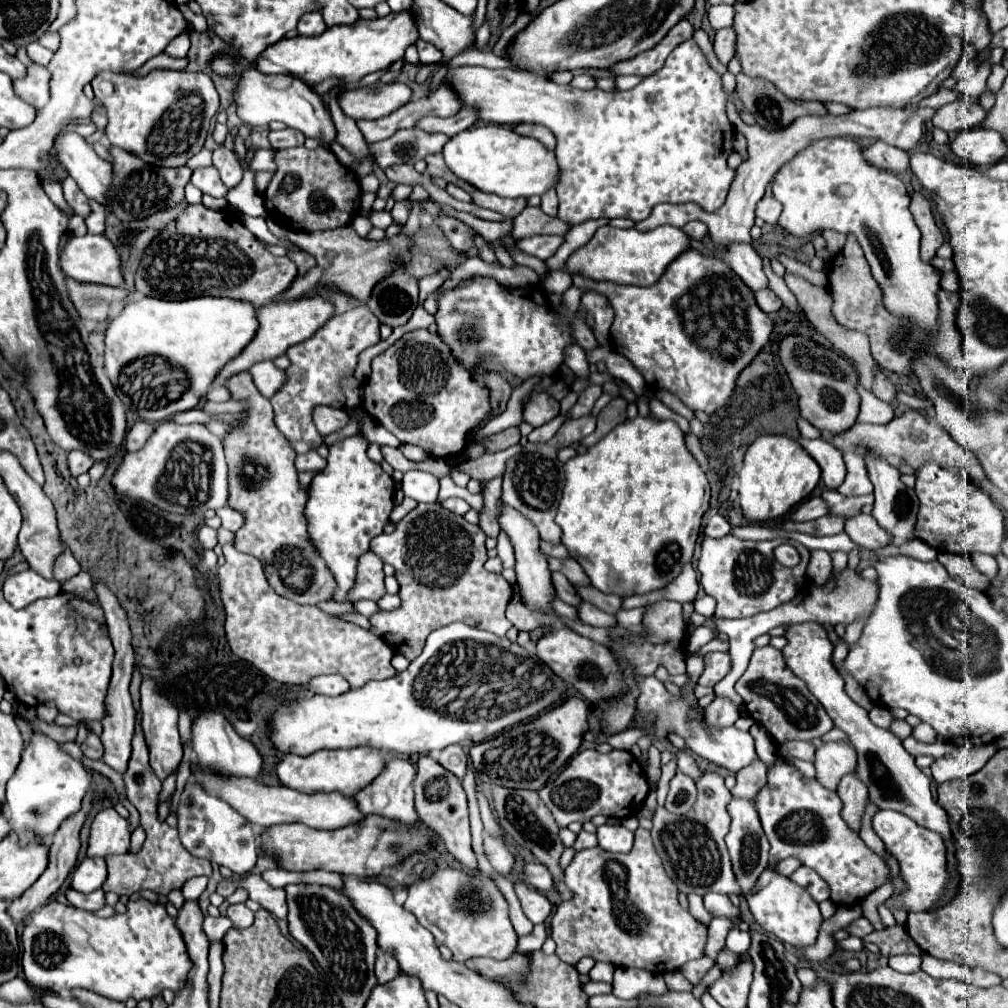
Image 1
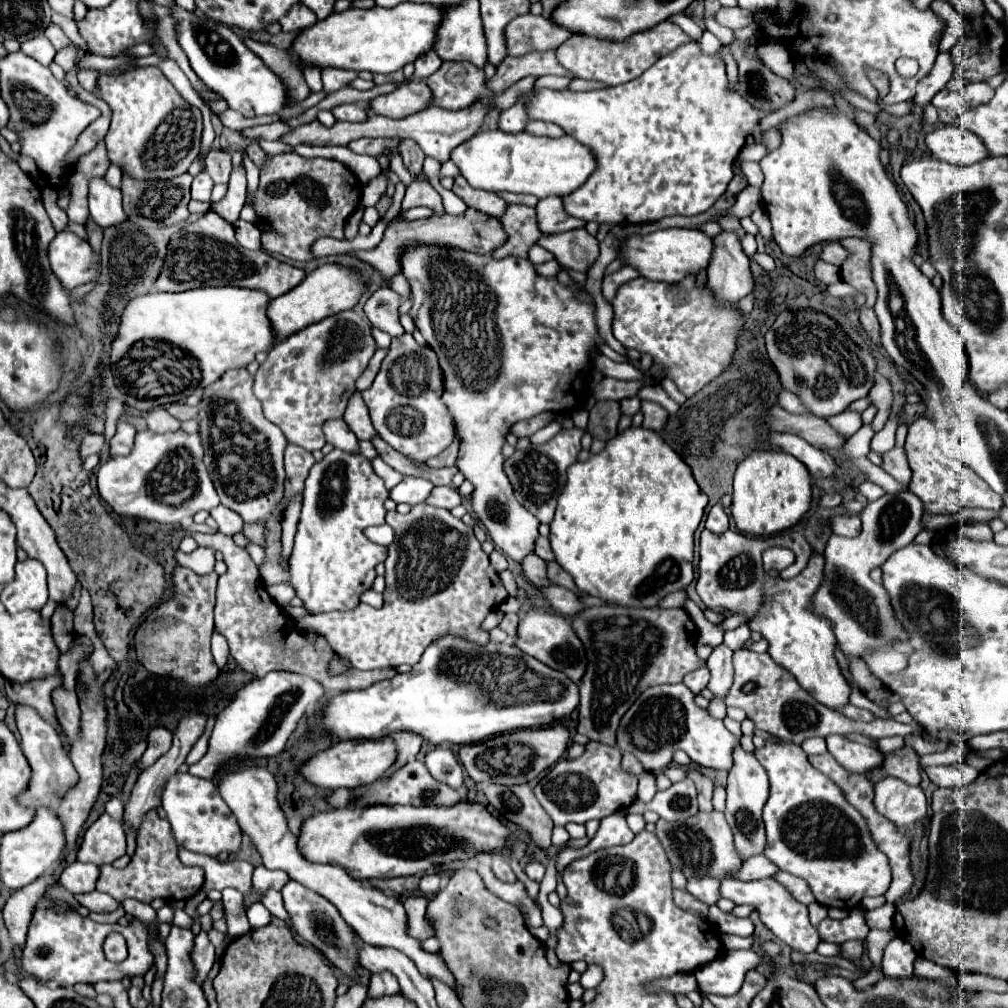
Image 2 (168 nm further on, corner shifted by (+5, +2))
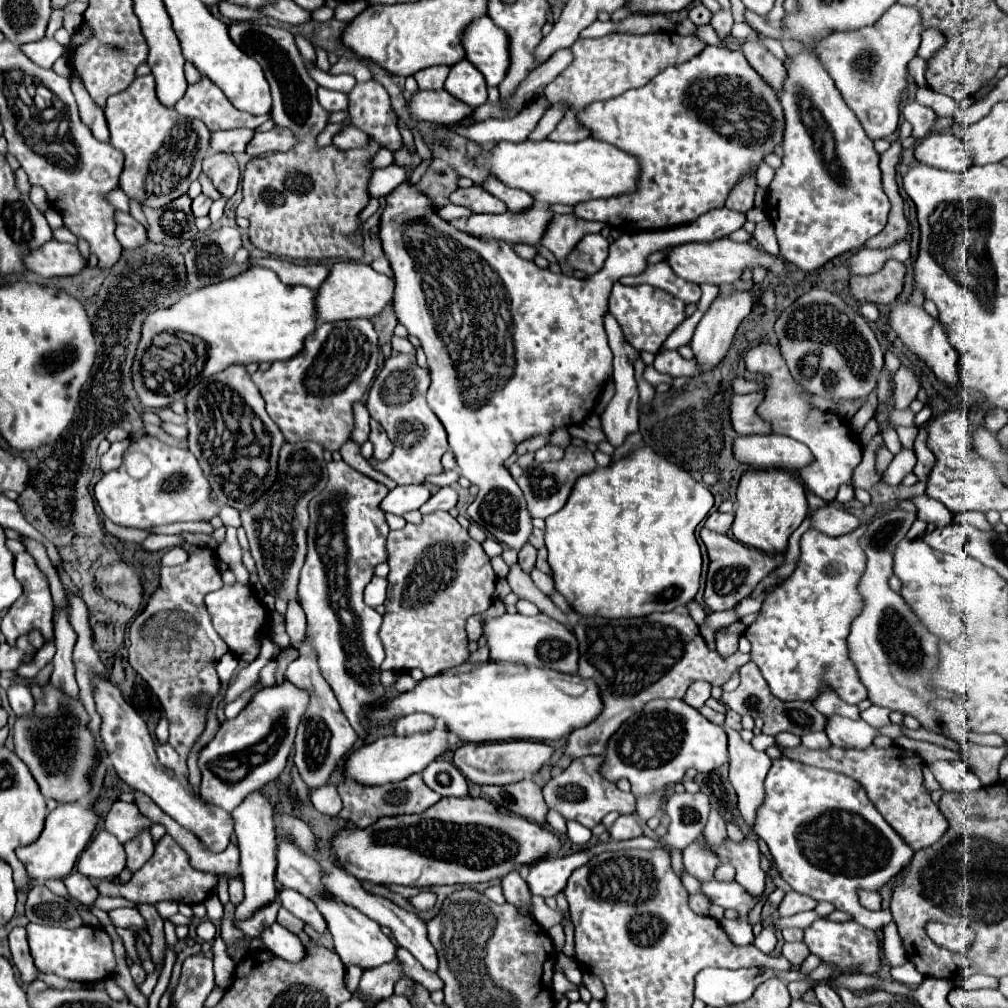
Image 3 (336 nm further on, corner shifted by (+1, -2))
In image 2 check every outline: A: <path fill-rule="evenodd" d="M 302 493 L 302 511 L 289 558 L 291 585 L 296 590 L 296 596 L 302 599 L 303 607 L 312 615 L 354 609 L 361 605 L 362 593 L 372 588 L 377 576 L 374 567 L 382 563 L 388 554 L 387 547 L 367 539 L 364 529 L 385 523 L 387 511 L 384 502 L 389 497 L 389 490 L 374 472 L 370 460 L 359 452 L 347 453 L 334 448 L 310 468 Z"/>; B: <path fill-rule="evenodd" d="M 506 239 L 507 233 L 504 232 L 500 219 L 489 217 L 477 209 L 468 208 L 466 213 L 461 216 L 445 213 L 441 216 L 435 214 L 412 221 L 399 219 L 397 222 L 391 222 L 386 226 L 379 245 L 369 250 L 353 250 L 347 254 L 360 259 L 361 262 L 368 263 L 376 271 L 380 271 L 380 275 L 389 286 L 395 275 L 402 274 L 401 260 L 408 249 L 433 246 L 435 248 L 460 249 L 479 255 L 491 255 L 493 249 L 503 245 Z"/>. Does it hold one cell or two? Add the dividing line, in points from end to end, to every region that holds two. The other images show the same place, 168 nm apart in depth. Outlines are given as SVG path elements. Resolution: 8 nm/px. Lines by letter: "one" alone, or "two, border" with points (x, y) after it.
A: one
B: one

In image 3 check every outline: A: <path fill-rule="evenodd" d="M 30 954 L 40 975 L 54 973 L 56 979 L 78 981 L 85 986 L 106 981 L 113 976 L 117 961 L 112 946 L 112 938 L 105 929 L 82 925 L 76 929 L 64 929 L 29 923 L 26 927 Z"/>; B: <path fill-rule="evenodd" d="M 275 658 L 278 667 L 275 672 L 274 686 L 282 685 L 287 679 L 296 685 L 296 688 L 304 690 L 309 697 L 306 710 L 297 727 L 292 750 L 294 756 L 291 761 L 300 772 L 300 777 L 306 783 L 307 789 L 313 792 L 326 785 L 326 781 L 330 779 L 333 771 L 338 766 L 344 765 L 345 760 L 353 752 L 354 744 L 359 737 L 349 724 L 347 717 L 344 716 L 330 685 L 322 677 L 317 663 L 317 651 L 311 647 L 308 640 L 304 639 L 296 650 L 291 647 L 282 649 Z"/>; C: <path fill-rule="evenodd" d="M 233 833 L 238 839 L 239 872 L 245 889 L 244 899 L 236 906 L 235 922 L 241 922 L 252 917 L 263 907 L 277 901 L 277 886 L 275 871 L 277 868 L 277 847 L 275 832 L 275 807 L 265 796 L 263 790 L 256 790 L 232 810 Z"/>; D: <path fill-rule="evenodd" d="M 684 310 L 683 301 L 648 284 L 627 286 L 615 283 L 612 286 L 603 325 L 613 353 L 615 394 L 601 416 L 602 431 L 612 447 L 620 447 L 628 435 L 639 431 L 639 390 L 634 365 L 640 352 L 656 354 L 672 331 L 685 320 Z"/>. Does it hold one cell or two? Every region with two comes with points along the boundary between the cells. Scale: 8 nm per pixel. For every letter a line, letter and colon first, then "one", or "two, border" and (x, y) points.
A: one
B: two, border (297, 649), (297, 657), (285, 669), (284, 676), (286, 678)
C: one
D: two, border (606, 311), (619, 324), (625, 340), (640, 351)

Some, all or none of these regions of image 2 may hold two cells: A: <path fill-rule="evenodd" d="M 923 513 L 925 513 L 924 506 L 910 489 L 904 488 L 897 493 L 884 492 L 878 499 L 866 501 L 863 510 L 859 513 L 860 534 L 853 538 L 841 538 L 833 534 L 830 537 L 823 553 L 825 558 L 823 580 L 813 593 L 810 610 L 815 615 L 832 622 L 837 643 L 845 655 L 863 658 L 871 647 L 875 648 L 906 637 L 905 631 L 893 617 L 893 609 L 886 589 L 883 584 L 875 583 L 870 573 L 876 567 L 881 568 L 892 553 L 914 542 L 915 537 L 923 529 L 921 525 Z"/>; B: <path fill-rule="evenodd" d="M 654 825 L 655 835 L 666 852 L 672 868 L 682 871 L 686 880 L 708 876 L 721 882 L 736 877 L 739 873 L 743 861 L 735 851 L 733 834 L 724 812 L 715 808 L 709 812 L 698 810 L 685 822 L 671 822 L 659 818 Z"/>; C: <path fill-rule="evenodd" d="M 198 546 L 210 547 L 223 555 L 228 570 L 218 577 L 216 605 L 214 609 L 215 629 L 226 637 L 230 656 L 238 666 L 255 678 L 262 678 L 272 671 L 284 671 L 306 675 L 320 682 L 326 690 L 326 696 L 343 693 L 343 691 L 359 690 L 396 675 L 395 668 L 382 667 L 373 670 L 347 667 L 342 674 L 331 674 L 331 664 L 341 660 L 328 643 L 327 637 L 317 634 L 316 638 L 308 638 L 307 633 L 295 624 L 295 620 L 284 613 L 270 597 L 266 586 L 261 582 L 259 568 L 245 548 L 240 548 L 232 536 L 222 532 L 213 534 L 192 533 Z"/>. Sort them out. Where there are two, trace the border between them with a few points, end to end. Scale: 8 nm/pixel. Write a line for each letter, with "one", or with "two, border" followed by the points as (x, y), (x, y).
A: one
B: one
C: one

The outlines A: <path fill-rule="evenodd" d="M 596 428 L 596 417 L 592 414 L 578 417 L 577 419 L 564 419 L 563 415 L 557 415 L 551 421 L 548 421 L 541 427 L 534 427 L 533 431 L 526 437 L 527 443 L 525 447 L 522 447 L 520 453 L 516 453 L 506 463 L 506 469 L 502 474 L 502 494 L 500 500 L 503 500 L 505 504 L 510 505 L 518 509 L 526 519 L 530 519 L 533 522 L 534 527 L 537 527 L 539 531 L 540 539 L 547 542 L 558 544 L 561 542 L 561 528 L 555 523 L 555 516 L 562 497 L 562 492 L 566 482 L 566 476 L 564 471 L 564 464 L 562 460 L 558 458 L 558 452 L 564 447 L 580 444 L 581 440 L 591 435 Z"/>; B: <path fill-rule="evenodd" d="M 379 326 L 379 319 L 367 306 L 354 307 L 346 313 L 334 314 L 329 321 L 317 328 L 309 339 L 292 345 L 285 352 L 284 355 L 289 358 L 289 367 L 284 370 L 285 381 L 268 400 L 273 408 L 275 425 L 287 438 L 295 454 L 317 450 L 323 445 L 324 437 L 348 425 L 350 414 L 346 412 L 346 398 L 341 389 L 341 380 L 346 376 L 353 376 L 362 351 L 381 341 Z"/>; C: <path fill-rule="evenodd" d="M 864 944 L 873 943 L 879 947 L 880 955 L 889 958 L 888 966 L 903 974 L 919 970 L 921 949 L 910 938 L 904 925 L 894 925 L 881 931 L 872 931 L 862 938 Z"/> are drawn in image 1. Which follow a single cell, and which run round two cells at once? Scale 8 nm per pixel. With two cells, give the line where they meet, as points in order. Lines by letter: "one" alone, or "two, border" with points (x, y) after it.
A: two, border (565, 419), (547, 440), (543, 442), (528, 442)
B: two, border (345, 410), (319, 405), (312, 412), (313, 424), (323, 437)
C: two, border (918, 955), (899, 953), (889, 958)

